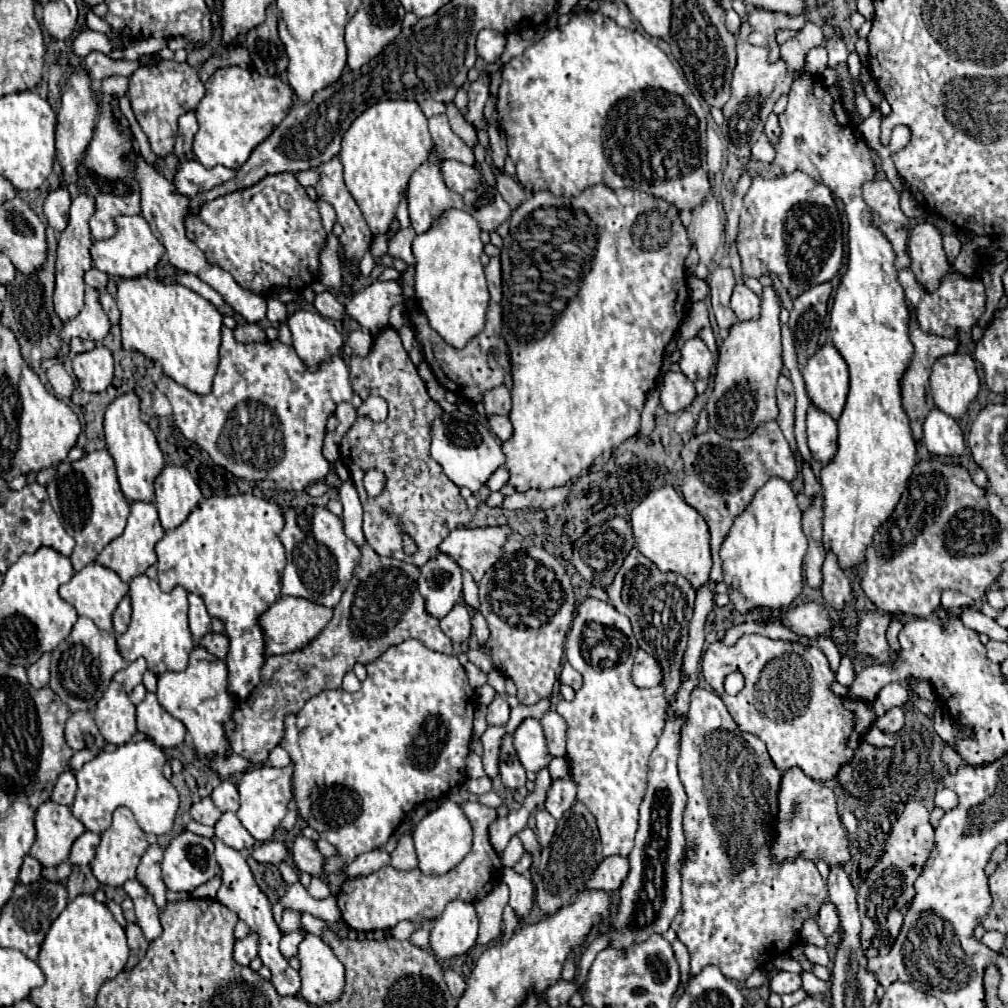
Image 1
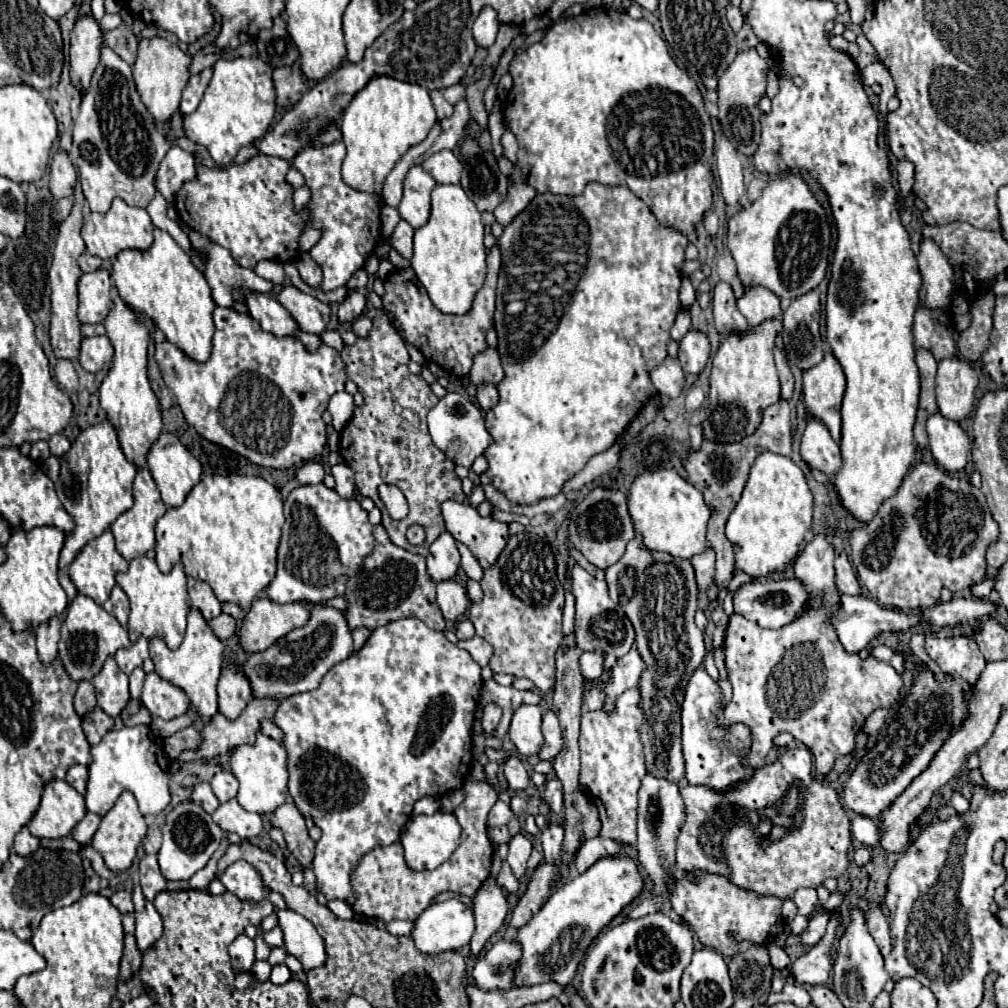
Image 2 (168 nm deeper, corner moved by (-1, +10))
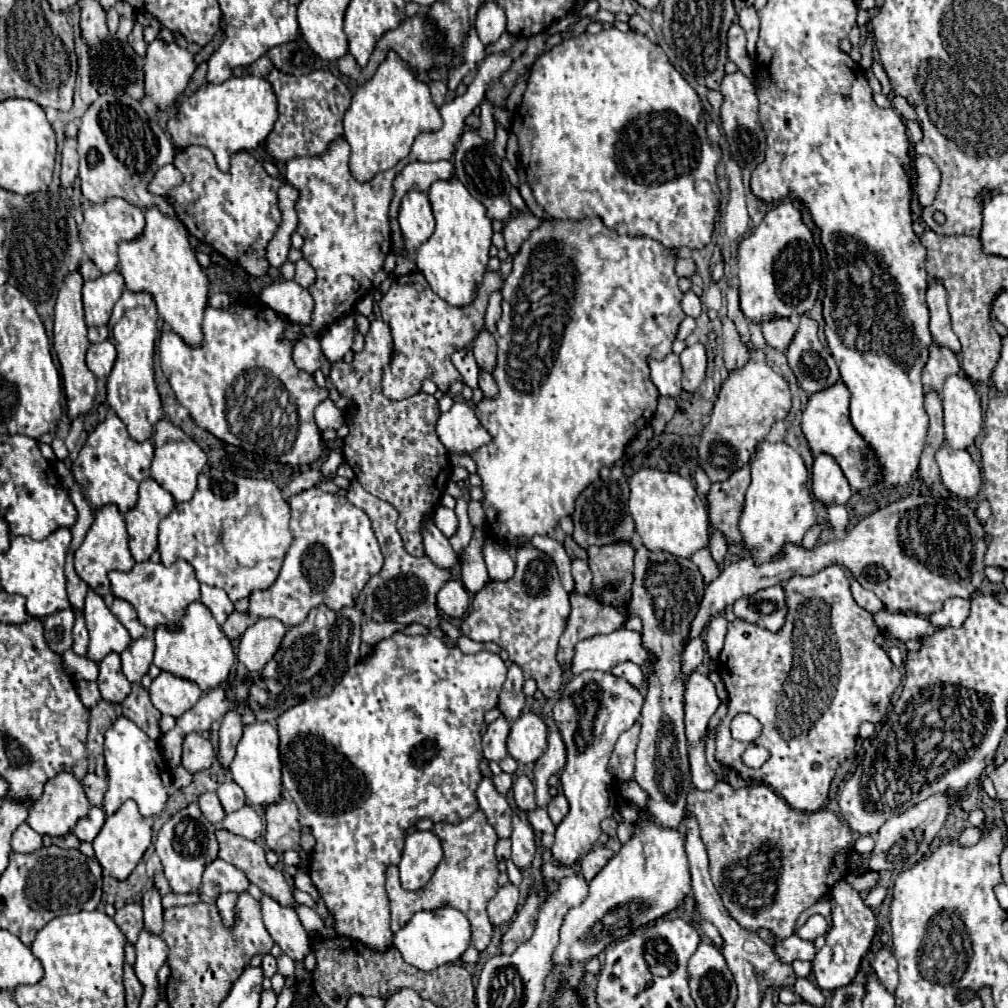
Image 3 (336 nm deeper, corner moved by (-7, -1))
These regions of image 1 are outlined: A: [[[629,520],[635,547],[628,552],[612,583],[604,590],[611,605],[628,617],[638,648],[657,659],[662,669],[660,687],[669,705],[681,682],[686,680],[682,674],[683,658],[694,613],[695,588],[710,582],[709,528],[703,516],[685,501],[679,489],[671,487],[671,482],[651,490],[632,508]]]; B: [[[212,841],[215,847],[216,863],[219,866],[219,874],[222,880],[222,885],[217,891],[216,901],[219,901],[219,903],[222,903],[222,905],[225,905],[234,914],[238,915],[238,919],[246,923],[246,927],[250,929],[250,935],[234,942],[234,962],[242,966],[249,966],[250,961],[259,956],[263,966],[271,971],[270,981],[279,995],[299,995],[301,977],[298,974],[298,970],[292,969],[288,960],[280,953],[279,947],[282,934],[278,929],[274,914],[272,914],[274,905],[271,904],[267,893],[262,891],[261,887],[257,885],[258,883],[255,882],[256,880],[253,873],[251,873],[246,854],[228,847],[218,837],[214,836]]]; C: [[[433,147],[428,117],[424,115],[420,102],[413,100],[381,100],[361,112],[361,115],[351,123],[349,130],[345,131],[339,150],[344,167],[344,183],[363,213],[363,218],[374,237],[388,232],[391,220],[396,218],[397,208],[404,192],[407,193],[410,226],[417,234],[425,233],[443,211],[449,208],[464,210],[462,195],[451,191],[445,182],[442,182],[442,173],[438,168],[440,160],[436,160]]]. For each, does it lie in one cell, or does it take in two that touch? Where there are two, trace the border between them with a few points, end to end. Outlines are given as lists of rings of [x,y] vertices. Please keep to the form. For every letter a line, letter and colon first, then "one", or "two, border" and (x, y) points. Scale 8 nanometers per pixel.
A: two, border (634, 547), (661, 571), (672, 571), (681, 574), (694, 588)
B: two, border (250, 932), (257, 938), (258, 955)
C: two, border (432, 152), (428, 159), (410, 175), (406, 191)

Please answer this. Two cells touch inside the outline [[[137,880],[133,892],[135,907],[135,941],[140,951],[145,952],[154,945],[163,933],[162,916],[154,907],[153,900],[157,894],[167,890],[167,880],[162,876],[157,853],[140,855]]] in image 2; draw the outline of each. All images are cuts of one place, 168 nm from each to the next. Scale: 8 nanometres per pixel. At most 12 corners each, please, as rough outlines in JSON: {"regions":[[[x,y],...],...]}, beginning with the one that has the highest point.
{"regions":[[[157,853],[140,855],[137,881],[147,900],[167,890]],[[134,881],[135,941],[140,951],[163,933],[162,916]]]}

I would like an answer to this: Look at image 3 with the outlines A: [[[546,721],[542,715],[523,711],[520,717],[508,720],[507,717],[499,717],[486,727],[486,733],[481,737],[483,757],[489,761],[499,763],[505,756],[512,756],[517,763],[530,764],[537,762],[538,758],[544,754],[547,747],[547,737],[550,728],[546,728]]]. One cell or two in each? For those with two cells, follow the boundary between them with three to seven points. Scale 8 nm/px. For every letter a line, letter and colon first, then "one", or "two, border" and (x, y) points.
A: two, border (510, 721), (505, 740), (508, 754)

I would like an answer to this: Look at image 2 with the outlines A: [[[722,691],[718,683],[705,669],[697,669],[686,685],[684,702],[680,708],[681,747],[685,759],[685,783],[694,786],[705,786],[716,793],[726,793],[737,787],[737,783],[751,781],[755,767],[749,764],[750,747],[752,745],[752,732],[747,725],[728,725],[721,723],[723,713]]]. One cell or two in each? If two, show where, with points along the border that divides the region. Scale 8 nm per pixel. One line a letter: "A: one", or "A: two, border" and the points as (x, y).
A: one

